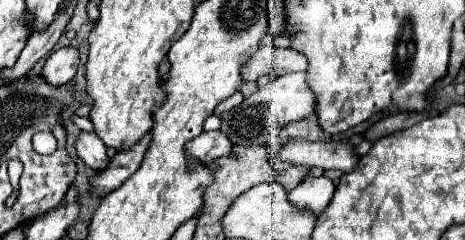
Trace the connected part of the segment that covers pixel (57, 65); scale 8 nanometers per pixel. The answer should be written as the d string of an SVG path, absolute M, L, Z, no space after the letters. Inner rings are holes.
M66 46L66 48L60 48L50 54L40 76L48 84L58 88L58 86L68 84L74 78L76 70L78 70L78 50L72 46Z

